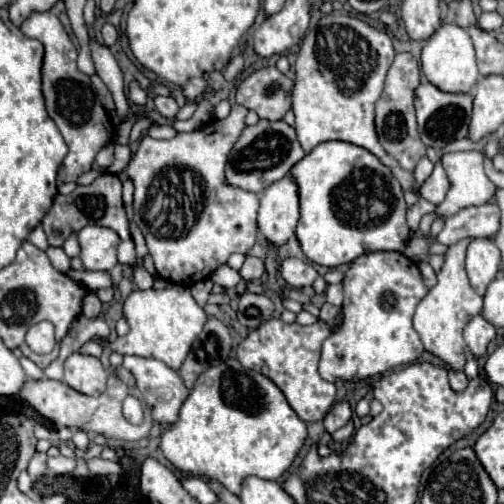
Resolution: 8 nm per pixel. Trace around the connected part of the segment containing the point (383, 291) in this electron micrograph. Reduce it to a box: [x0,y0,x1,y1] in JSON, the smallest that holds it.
[320,253,428,382]

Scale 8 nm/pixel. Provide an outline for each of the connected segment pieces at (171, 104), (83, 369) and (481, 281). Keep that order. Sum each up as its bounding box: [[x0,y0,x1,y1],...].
[[154,97,178,121],[64,353,108,395],[466,237,500,295]]

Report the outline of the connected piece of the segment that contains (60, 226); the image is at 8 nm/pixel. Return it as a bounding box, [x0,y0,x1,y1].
[42,173,130,247]

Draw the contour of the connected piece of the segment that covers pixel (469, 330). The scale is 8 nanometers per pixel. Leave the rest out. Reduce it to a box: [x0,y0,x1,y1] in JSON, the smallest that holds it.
[464,315,496,357]

